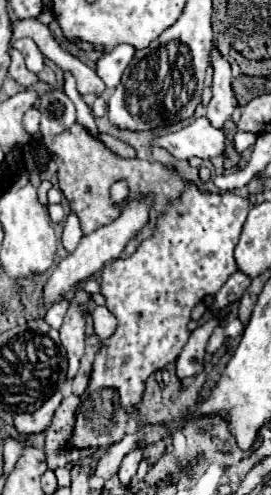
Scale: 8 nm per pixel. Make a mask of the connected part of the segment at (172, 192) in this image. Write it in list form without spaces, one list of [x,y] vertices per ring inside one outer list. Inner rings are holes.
[[[73,124],[69,130],[57,134],[51,140],[49,152],[59,166],[59,188],[63,190],[71,212],[77,214],[77,218],[81,222],[81,230],[85,236],[91,234],[93,230],[113,222],[119,216],[121,204],[113,206],[111,198],[109,198],[109,186],[115,180],[127,180],[129,182],[129,196],[139,196],[145,192],[151,192],[155,196],[149,224],[127,244],[127,250],[123,250],[123,258],[129,258],[143,240],[153,236],[153,232],[157,228],[157,220],[161,218],[161,214],[165,214],[169,204],[173,200],[177,200],[185,190],[185,184],[181,182],[181,178],[173,170],[167,170],[163,164],[151,164],[151,162],[139,160],[139,158],[125,160],[125,158],[117,156],[99,138],[89,136],[81,124]]]

